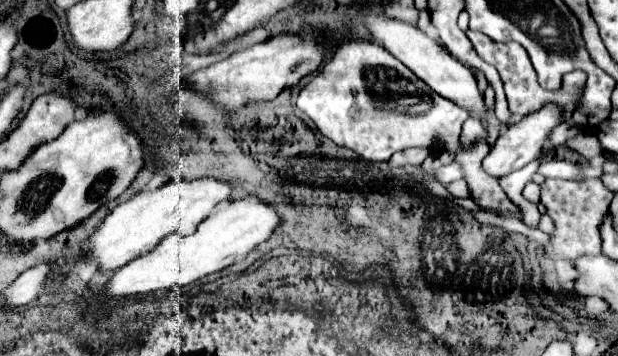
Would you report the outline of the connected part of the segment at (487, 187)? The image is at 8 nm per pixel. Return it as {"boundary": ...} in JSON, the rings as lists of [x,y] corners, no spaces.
{"boundary":[[[341,36],[335,56],[325,62],[319,74],[299,92],[297,106],[315,122],[321,134],[339,146],[355,150],[369,162],[389,160],[395,152],[413,146],[431,148],[433,138],[439,136],[447,150],[457,152],[457,162],[463,166],[471,198],[479,206],[519,212],[519,208],[501,190],[499,182],[481,168],[483,158],[489,154],[487,142],[479,142],[471,150],[461,150],[459,134],[469,114],[451,100],[433,92],[405,64],[371,40],[347,40]]]}

